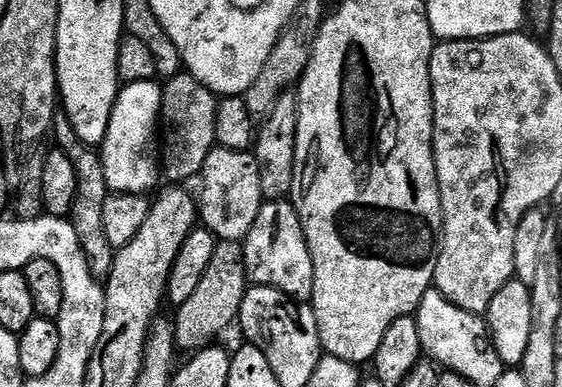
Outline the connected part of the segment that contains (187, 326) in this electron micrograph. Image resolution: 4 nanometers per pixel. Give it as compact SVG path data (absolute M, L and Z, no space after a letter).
M219 241L196 292L189 298L188 304L177 307L175 314L178 315L172 321L175 343L181 349L183 346L186 352L205 350L230 325L233 327L237 323L240 304L244 304L247 289L246 251L243 243Z

